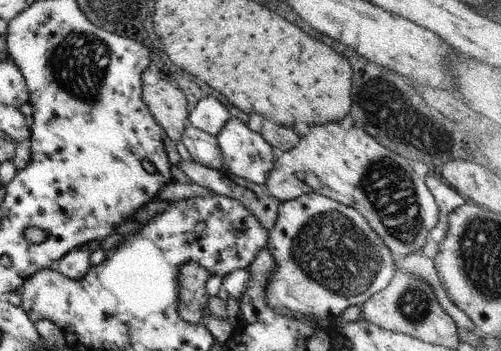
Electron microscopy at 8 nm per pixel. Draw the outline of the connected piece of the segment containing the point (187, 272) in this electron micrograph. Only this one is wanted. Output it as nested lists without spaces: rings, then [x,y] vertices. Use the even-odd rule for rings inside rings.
[[[185,262],[179,268],[178,316],[187,323],[200,323],[206,310],[208,295],[204,289],[209,272],[196,262]]]

